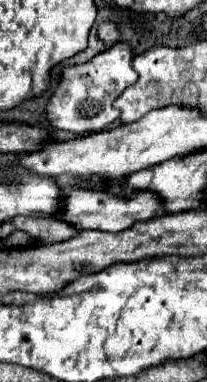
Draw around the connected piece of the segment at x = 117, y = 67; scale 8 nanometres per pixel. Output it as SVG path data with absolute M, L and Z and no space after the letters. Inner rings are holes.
M125 42L113 44L109 50L97 54L85 64L71 66L63 72L59 88L49 100L49 122L57 130L69 130L75 134L105 130L119 118L119 110L113 108L113 100L137 80L137 72L131 66L133 52Z

